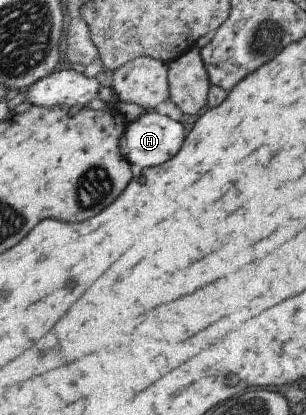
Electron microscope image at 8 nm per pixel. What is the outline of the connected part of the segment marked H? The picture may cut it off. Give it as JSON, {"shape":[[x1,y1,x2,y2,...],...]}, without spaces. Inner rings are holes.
{"shape":[[145,111,143,116,130,122,120,140,120,149,122,155,129,160,133,166,149,168,149,166,159,166,167,160,171,160,183,146,187,136,187,130,182,122,175,122,165,114,159,114,156,111]]}

